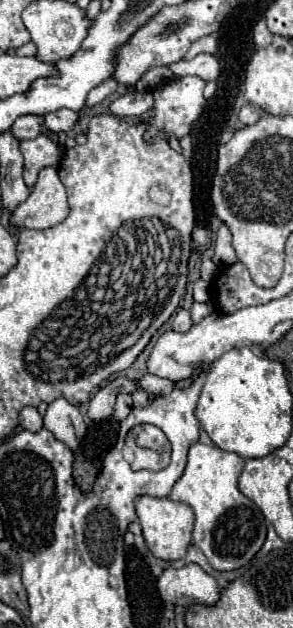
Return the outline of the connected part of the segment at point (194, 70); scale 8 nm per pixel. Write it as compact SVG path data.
M197 55L191 61L175 63L171 69L179 77L197 75L197 77L201 77L205 81L213 81L213 79L219 77L219 63L217 63L217 59L213 55Z

